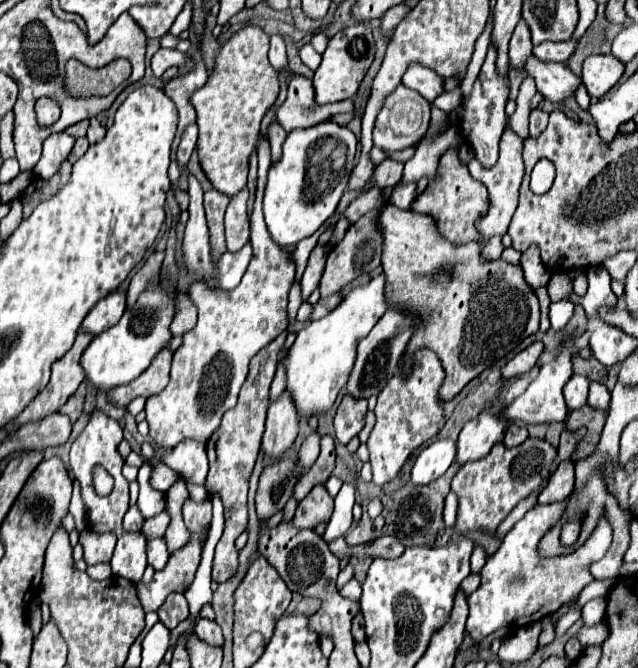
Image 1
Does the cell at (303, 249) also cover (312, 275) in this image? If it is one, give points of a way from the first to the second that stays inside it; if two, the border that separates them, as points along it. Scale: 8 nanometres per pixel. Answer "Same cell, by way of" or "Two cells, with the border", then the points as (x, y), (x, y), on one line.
Two cells, with the border (301, 279), (306, 270), (306, 265), (308, 265), (312, 249), (319, 244)

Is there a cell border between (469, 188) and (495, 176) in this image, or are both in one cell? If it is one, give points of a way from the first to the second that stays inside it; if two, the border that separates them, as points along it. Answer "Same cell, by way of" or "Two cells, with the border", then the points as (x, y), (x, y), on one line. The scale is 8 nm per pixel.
Two cells, with the border (467, 164), (470, 175), (480, 183), (483, 183), (483, 186), (486, 186), (487, 194), (490, 196), (489, 211), (477, 222), (477, 227)

